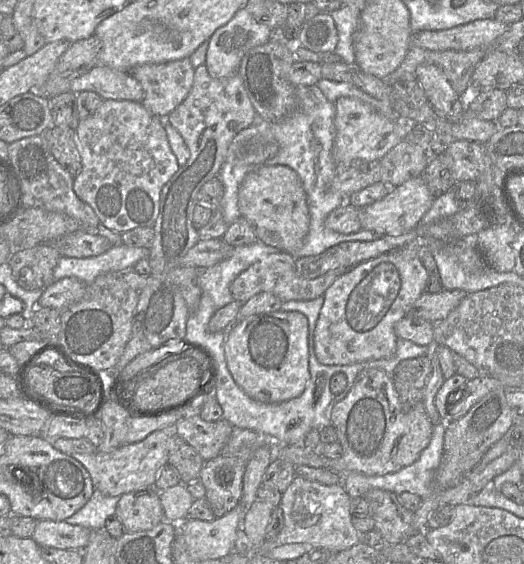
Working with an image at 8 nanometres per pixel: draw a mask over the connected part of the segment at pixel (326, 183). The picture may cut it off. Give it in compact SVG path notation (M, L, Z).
M315 84L312 86L296 87L296 104L292 112L277 122L269 122L269 131L278 143L279 151L276 156L266 160L263 165L284 165L299 176L307 195L310 224L309 231L302 246L291 255L299 257L315 256L343 242L370 242L381 235L360 229L350 234L334 232L324 225L324 220L330 212L343 206L347 198L333 192L330 184L339 171L332 155L335 138L334 118L335 103L330 102Z

